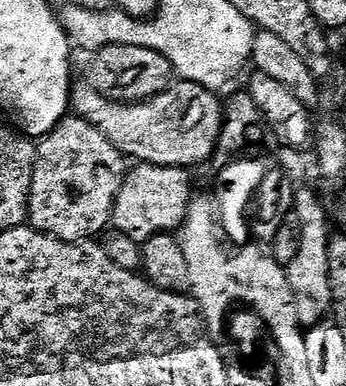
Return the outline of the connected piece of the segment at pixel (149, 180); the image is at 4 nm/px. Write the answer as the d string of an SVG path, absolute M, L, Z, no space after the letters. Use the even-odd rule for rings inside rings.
M153 163L133 167L136 168L125 174L124 184L112 210L112 223L115 230L126 233L126 237L143 245L150 237L182 228L187 217L190 202L188 186L192 179L188 176L191 174L182 167L159 167Z

